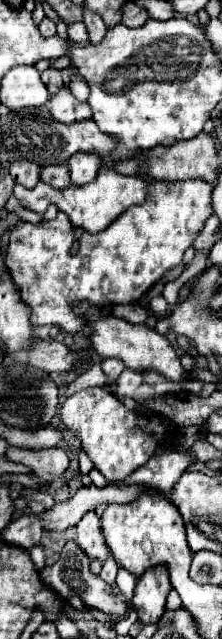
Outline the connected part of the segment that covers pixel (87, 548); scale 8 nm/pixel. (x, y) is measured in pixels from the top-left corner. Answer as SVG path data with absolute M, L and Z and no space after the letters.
M86 513L82 521L76 525L76 543L82 547L82 551L92 559L104 563L110 555L106 549L106 543L102 539L102 529L100 529L100 517L96 513Z

